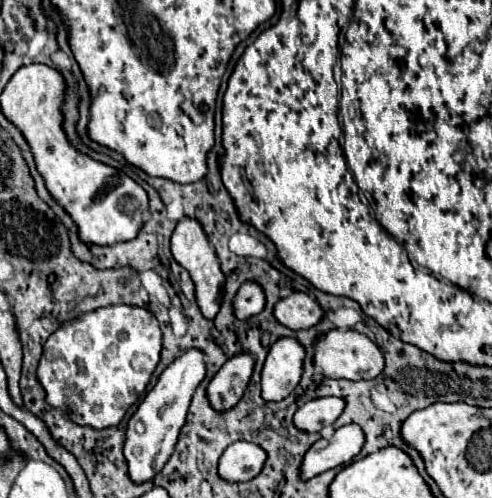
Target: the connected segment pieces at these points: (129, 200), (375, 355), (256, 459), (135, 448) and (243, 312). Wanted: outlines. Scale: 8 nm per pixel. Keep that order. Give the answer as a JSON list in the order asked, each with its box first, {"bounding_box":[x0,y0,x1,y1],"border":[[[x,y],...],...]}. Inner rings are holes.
[{"bounding_box":[1,64,149,246],"border":[[[45,64],[21,66],[1,94],[1,110],[25,134],[47,190],[77,222],[83,242],[105,246],[133,240],[143,226],[143,210],[149,208],[147,192],[135,180],[119,178],[115,168],[71,146],[63,130],[61,112],[65,88],[67,84],[59,70]]]},{"bounding_box":[315,330,385,380],"border":[[[329,330],[315,344],[315,366],[323,370],[329,378],[347,378],[347,380],[373,380],[385,368],[385,358],[379,346],[361,332],[355,330]]]},{"bounding_box":[219,442,267,482],"border":[[[233,442],[219,460],[219,476],[229,482],[249,482],[267,460],[267,452],[253,442]]]},{"bounding_box":[123,348,205,482],"border":[[[189,348],[163,370],[157,384],[139,404],[137,412],[131,416],[127,424],[127,440],[123,448],[129,464],[129,476],[133,482],[151,480],[165,466],[177,442],[179,430],[185,422],[191,396],[203,378],[205,378],[205,354],[199,348]]]},{"bounding_box":[235,282,265,318],"border":[[[245,282],[235,296],[235,314],[249,318],[265,308],[265,290],[257,282]]]}]

